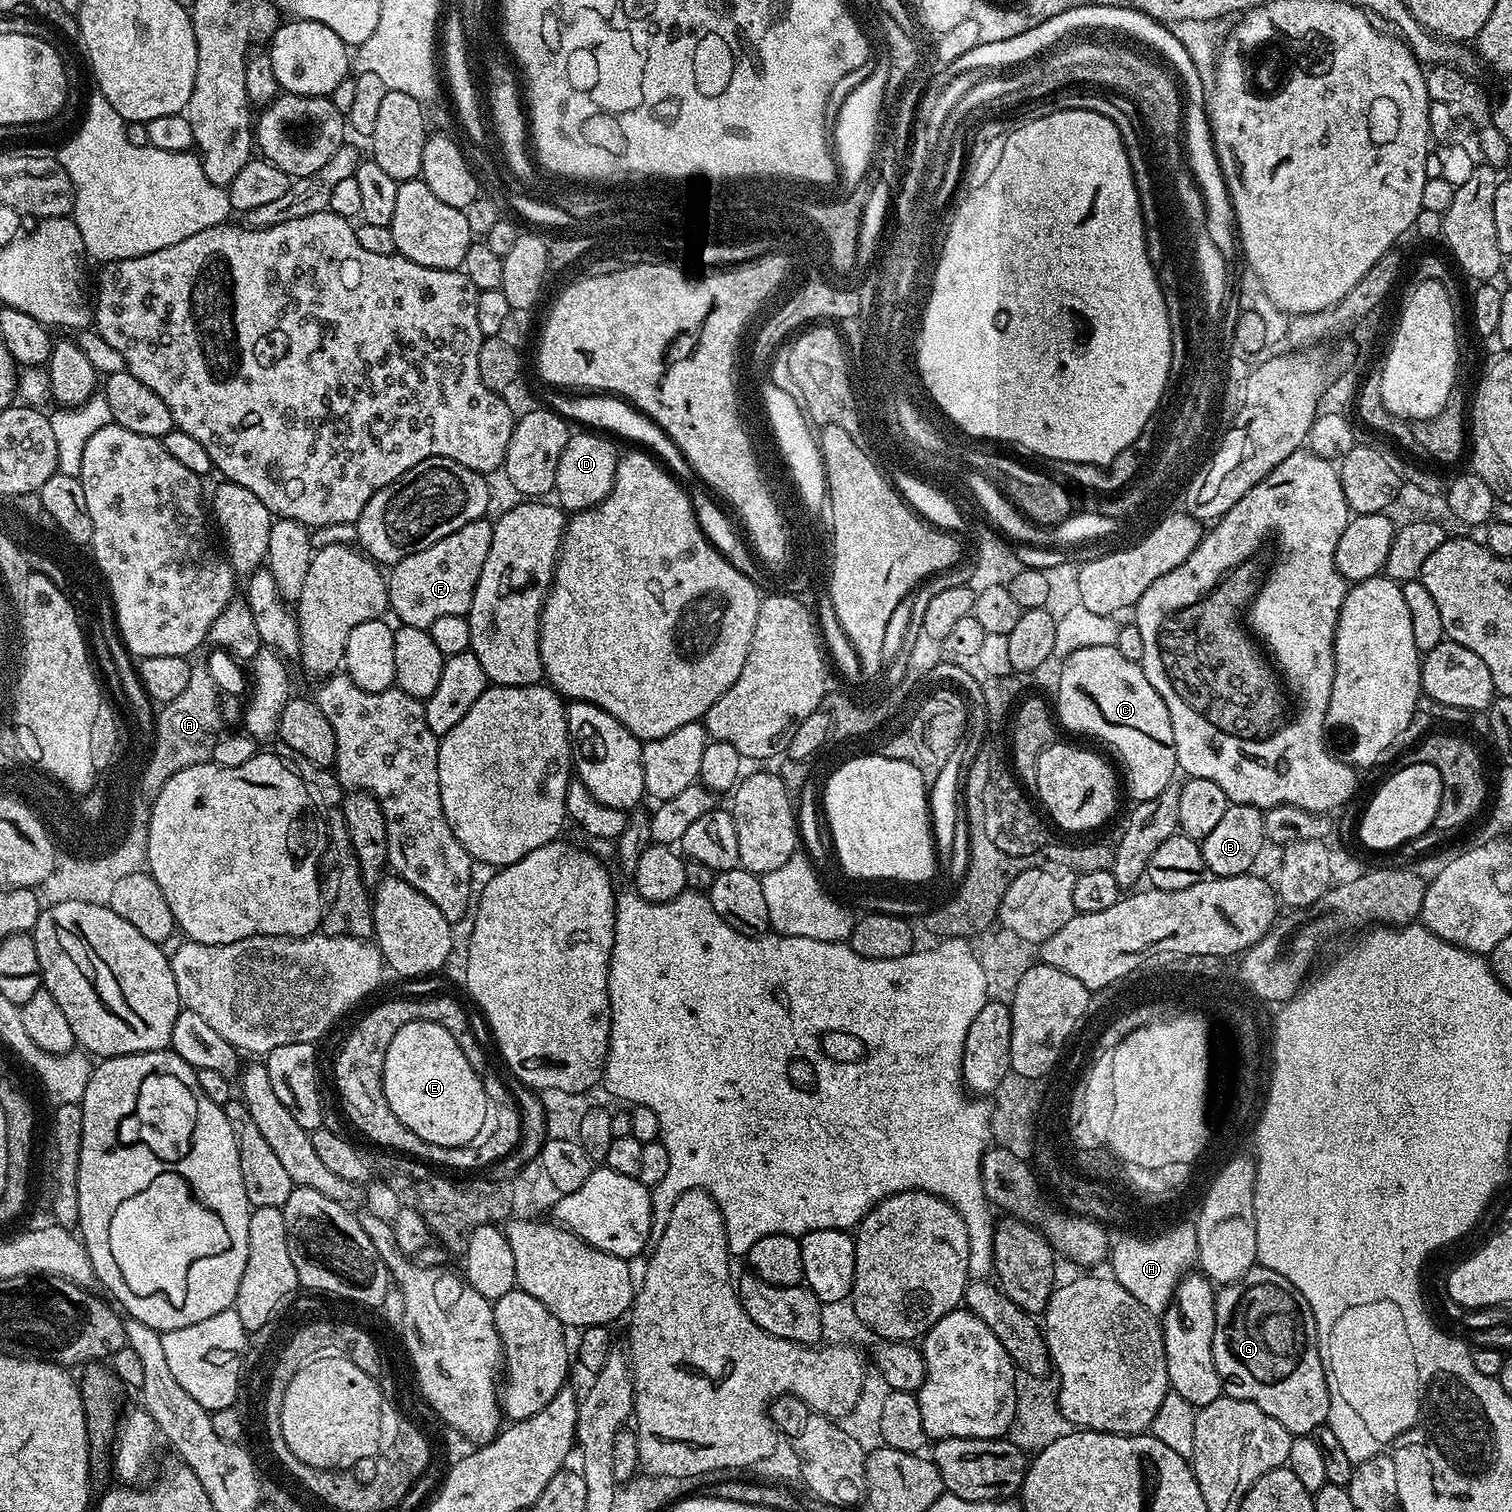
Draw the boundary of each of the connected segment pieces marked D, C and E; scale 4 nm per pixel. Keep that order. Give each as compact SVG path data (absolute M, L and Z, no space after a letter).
M588 430L580 432L582 433L571 433L568 437L566 447L558 460L558 473L555 475L554 486L554 496L557 496L555 499L559 507L574 514L582 509L593 508L604 500L606 494L613 488L620 457L613 439Z
M1113 645L1106 646L1088 646L1086 650L1074 650L1070 655L1063 657L1060 668L1060 681L1056 684L1056 708L1054 704L1054 712L1060 715L1060 720L1072 732L1081 732L1084 736L1093 736L1096 740L1101 740L1104 744L1109 744L1114 751L1120 755L1120 760L1125 764L1124 776L1122 772L1122 780L1128 783L1128 792L1133 796L1133 801L1153 800L1158 798L1158 794L1162 794L1162 790L1166 790L1173 783L1172 775L1177 775L1178 765L1176 763L1176 747L1174 746L1174 730L1170 722L1170 714L1166 710L1166 702L1158 694L1158 690L1154 690L1154 686L1150 686L1150 682L1146 678L1143 668L1137 661L1126 658Z
M434 1020L406 1022L406 1026L394 1034L384 1055L382 1079L384 1097L386 1102L390 1102L390 1110L394 1110L398 1122L414 1130L420 1140L447 1148L462 1148L475 1141L478 1130L482 1130L482 1122L486 1122L488 1099L481 1073L470 1066L458 1042L454 1042L454 1038L450 1038L450 1034L446 1034L446 1030L442 1030Z

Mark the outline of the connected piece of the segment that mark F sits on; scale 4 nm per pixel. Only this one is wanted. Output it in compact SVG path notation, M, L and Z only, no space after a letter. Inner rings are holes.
M488 518L475 520L462 526L462 530L454 530L454 534L446 534L434 546L426 546L426 550L391 565L386 576L391 615L396 615L400 624L426 629L434 618L446 618L446 614L467 617L486 554L490 554L492 525Z

